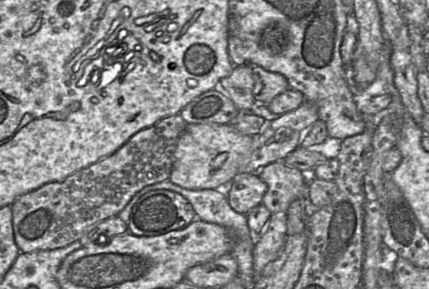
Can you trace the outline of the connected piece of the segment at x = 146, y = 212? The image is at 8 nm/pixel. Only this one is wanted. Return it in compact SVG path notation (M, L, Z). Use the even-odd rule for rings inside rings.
M154 190L144 194L134 205L128 231L136 236L157 236L181 229L195 219L192 205L182 195Z

